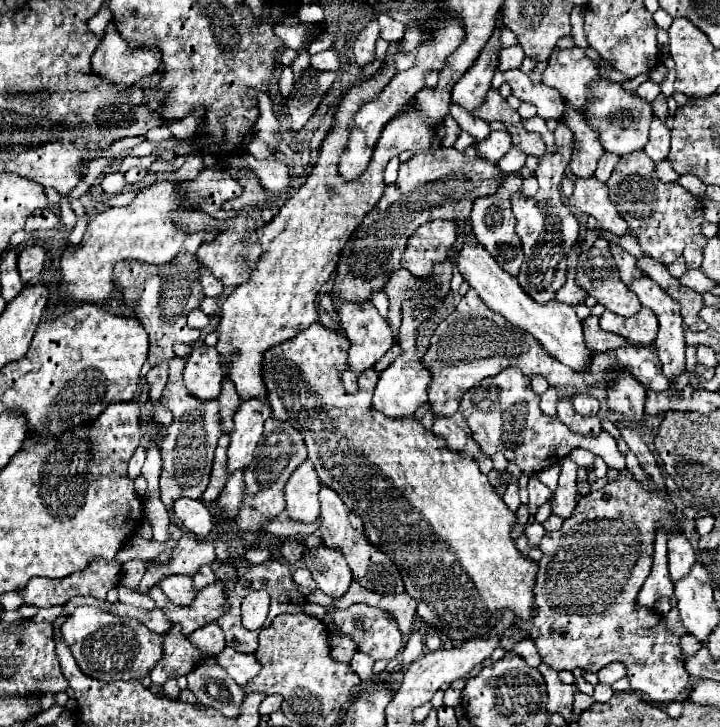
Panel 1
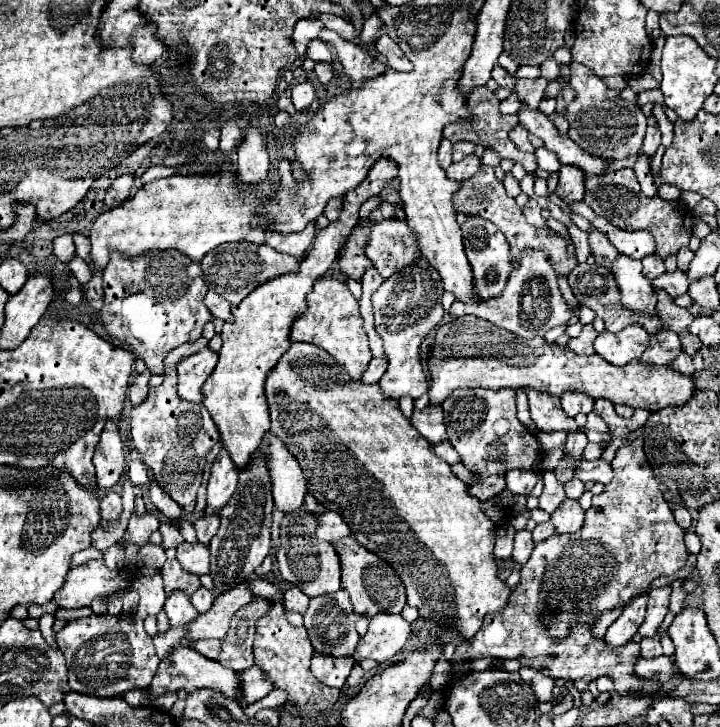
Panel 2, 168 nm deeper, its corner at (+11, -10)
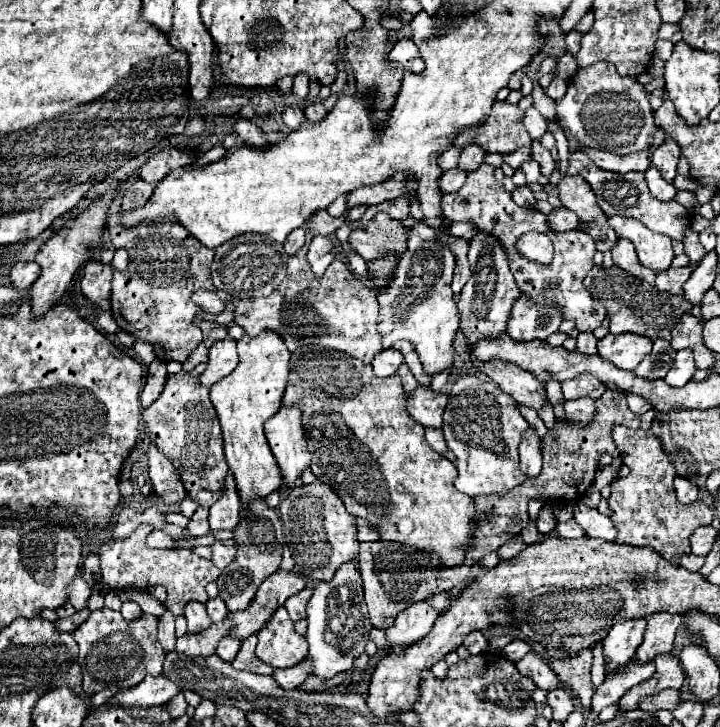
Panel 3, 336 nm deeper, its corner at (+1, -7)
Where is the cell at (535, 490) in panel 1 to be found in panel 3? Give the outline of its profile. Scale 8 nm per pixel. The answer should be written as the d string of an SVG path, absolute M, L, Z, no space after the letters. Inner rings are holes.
M530 429L520 443L520 469L526 473L526 477L538 477L542 469L542 453L540 453L540 439Z

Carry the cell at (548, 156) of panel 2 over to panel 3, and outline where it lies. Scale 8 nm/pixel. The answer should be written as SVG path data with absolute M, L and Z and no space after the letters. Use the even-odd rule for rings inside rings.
M576 151L568 157L566 174L580 174L590 183L590 187L592 187L596 199L598 199L598 205L600 205L600 209L606 215L622 215L622 217L638 219L648 229L652 229L656 233L664 233L664 235L668 235L670 239L676 239L676 241L682 241L686 229L692 227L692 219L694 219L692 211L686 209L686 207L682 207L676 201L664 203L664 201L658 201L656 197L652 197L650 191L648 191L648 187L646 187L644 173L638 173L638 171L634 171L634 173L610 173L610 171L602 171L602 169L598 169L590 161L585 153Z

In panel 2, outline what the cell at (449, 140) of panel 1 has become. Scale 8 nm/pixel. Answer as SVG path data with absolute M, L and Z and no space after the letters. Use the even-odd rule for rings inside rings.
M446 138L440 142L440 148L438 148L438 162L440 162L440 166L442 166L444 170L452 164L452 142L446 140Z

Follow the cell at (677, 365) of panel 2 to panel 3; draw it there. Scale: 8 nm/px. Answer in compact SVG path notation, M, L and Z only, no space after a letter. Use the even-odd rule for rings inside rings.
M682 349L676 353L676 359L668 371L668 375L664 377L664 381L672 387L684 387L692 375L696 371L696 365L694 365L694 357L688 349Z

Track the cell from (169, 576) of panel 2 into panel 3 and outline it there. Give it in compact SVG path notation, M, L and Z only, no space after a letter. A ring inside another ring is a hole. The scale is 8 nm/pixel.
M150 525L138 527L130 537L126 539L110 539L100 545L98 557L100 557L100 579L106 583L106 587L114 591L122 591L126 587L138 587L138 589L150 589L154 585L164 585L168 591L168 611L172 615L182 615L184 605L188 601L200 601L206 603L206 585L210 581L216 581L220 575L220 569L214 567L208 559L202 559L194 555L192 551L168 551L168 549L148 549L144 545L146 535L152 531Z

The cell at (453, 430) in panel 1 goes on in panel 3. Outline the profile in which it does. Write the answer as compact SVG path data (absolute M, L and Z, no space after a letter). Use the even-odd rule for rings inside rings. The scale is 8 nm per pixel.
M420 387L414 391L412 397L408 397L406 411L422 425L422 427L432 427L440 429L442 427L442 413L446 407L448 395L444 393L434 393L426 387Z

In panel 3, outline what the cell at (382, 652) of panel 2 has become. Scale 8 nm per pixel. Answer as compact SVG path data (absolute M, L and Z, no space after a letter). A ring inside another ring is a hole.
M422 601L414 603L412 607L404 609L402 613L398 613L398 617L394 619L394 625L390 625L390 629L384 629L384 633L386 633L384 651L388 653L394 645L404 647L414 641L420 641L422 637L428 635L428 631L432 629L438 615L440 615L438 611L434 611L430 605L426 605Z

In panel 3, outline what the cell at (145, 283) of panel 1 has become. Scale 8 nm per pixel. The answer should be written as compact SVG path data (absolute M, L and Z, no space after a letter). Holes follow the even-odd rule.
M112 215L108 217L108 233L114 249L124 247L130 255L126 271L114 271L110 311L118 327L130 333L134 339L150 343L160 361L184 363L200 345L202 331L192 323L194 315L202 315L206 321L214 321L224 327L234 321L234 305L230 295L228 309L222 313L208 313L192 301L192 293L198 289L216 291L210 279L214 251L206 249L176 221L144 221L134 229L124 229L118 215Z

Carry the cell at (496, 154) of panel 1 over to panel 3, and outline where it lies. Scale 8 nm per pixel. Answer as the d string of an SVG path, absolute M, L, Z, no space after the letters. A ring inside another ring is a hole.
M450 169L450 171L444 171L442 177L440 177L440 187L442 187L442 193L454 193L458 191L464 181L468 177L468 171L462 171L462 169Z

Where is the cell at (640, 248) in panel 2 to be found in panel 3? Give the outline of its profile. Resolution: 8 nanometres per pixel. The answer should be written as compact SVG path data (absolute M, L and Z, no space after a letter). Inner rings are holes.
M612 215L608 217L608 225L614 227L618 237L626 237L636 247L638 259L644 267L652 267L656 271L664 271L670 267L670 261L674 257L670 237L654 233L646 225L630 217Z

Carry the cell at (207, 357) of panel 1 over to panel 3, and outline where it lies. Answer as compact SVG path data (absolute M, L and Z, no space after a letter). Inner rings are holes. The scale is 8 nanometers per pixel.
M224 337L222 341L216 341L210 347L208 363L202 375L198 375L198 383L202 387L212 387L216 381L230 375L238 365L238 353L236 353L236 341L230 337Z

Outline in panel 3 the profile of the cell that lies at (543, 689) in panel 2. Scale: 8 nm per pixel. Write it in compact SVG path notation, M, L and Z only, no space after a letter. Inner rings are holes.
M528 653L524 655L518 663L516 663L518 671L526 677L530 677L540 689L546 689L546 691L554 691L558 689L562 683L558 681L556 673L534 653Z

